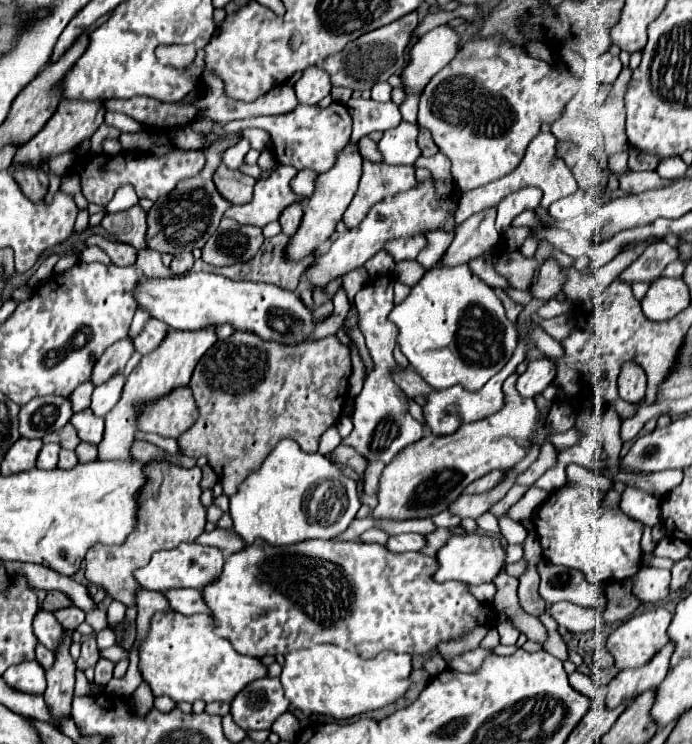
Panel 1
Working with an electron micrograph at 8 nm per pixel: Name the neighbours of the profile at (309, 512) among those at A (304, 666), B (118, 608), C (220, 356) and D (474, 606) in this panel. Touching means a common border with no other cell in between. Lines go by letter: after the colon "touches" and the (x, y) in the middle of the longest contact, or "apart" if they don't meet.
A: apart
B: apart
C: touches (267, 456)
D: touches (289, 544)

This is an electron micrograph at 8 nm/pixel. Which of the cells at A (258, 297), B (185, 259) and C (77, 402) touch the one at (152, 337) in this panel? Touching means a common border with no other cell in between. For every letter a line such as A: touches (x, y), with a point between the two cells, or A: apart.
A: touches (161, 321)
B: apart
C: apart

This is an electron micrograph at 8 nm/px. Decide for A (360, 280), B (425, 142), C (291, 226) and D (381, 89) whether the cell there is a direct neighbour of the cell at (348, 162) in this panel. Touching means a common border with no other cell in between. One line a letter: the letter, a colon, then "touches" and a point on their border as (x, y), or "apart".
A: apart
B: apart
C: touches (300, 221)
D: apart

